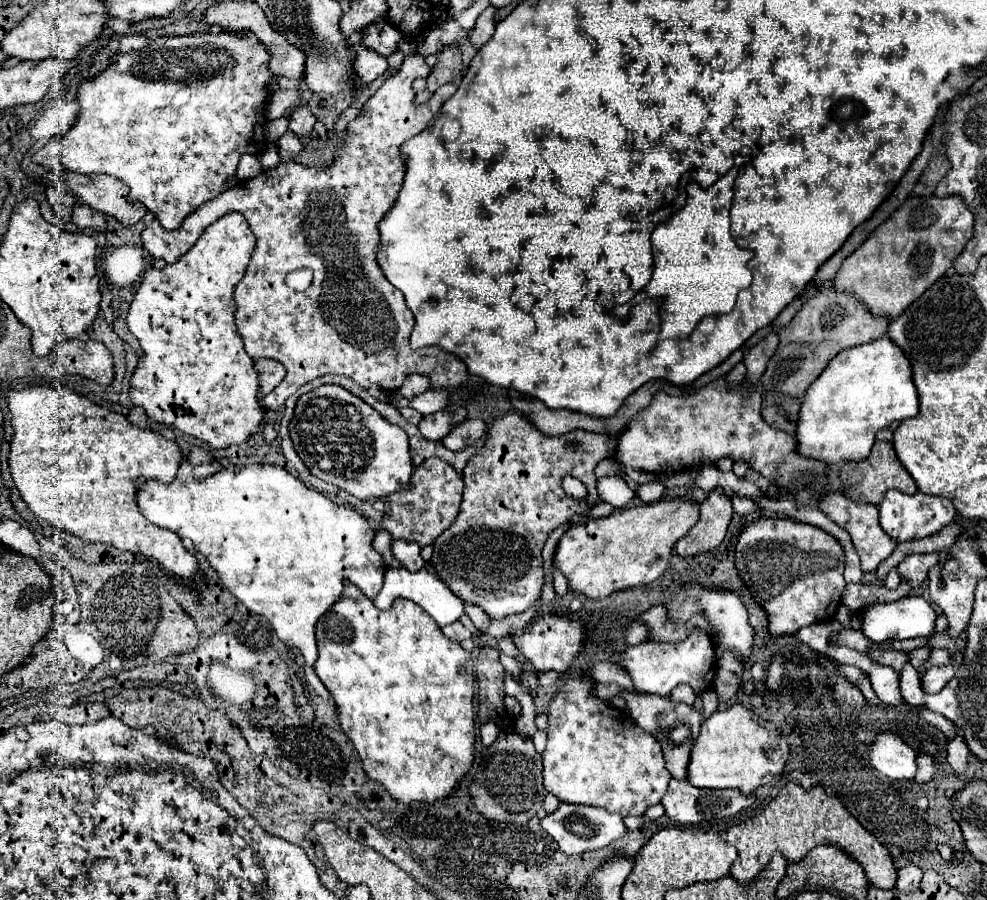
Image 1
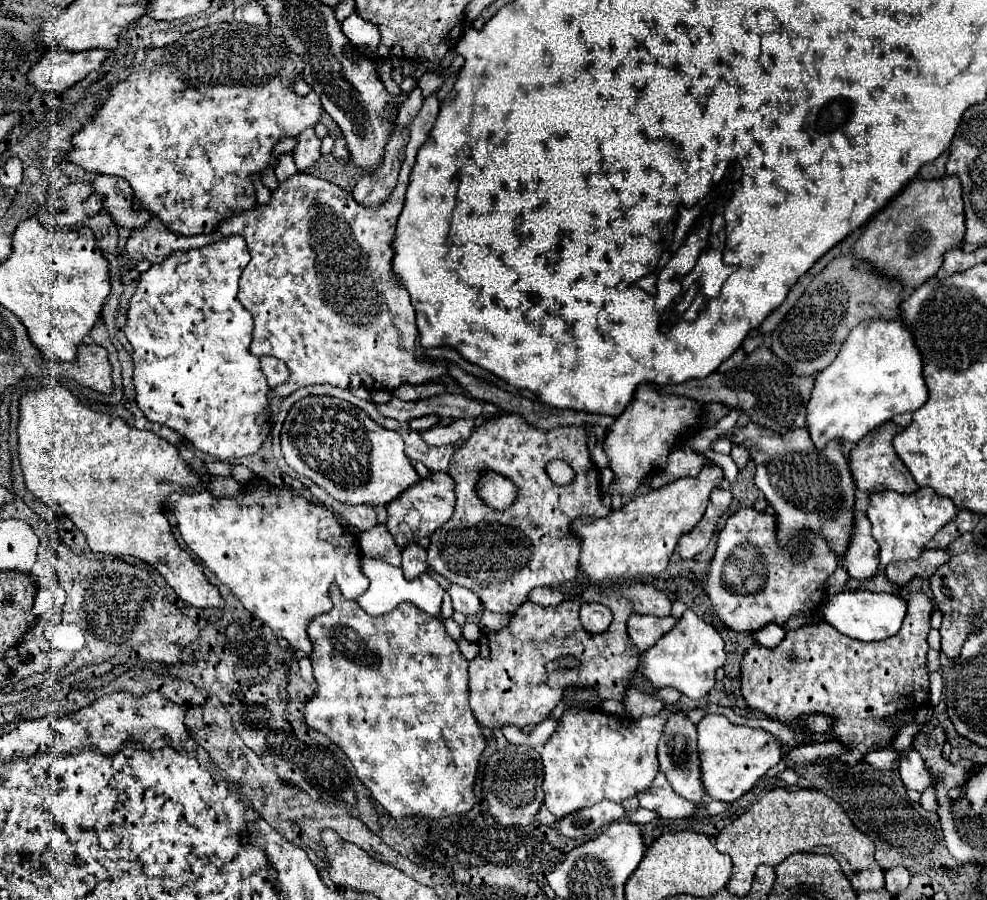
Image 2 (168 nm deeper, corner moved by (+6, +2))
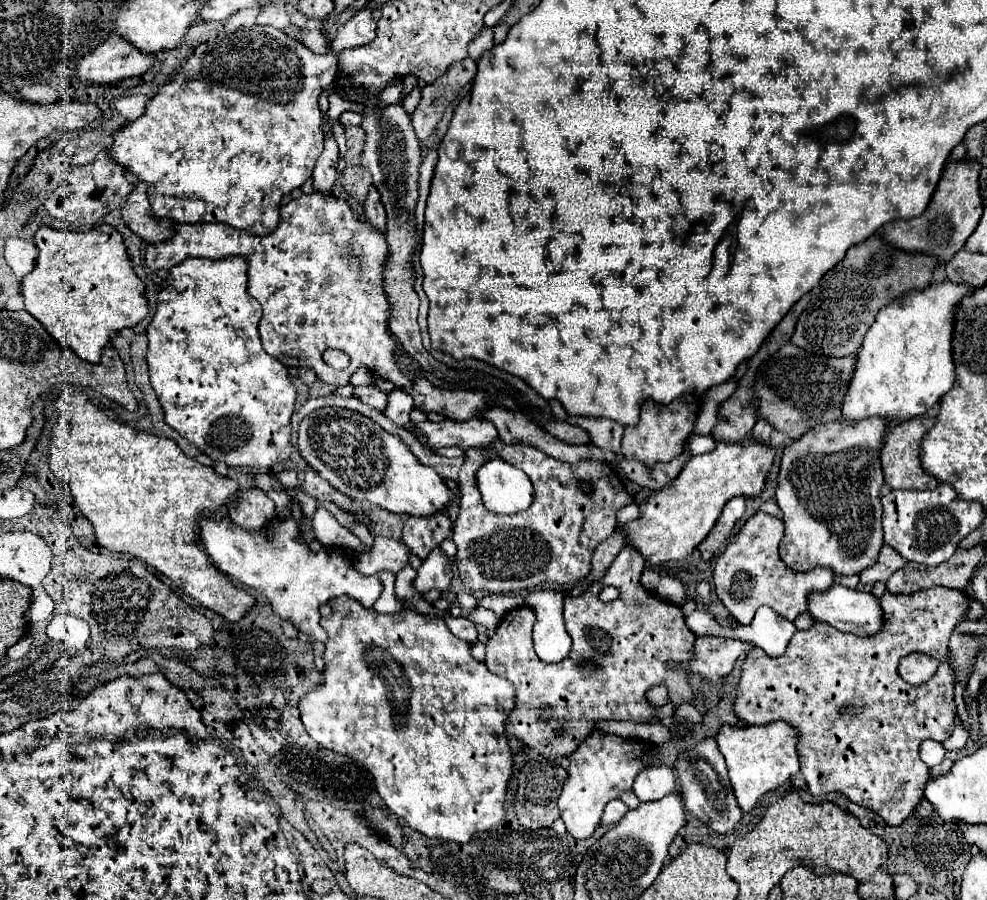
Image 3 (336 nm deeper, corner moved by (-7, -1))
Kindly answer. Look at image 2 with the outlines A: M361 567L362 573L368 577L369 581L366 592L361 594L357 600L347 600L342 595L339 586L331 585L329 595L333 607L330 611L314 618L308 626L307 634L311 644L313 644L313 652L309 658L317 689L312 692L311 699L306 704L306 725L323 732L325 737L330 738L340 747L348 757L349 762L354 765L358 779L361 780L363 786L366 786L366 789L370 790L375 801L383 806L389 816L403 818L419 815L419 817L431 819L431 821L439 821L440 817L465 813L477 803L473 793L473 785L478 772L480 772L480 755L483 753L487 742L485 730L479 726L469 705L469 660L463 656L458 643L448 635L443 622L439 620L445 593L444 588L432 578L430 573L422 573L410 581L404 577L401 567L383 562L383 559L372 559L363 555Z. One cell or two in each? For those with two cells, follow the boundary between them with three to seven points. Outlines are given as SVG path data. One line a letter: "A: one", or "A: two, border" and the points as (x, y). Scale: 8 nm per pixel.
A: two, border (356, 600), (370, 615), (380, 615), (408, 601), (425, 613), (438, 618)

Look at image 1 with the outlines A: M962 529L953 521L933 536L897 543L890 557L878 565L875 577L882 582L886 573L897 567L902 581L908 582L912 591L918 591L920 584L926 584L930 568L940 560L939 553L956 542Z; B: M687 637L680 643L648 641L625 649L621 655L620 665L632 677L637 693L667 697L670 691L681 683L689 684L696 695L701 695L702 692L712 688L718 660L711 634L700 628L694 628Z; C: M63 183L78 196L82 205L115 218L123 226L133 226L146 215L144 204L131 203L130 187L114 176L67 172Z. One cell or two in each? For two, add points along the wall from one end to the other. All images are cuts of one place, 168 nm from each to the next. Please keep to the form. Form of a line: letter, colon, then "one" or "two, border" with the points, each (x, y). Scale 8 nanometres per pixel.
A: two, border (938, 553), (910, 553), (897, 566)
B: one
C: one

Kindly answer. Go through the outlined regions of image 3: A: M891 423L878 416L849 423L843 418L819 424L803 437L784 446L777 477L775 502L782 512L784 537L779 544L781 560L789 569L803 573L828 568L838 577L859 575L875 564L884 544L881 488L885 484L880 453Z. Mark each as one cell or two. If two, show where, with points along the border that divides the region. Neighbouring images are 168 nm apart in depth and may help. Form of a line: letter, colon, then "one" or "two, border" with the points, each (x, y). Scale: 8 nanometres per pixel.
A: one

